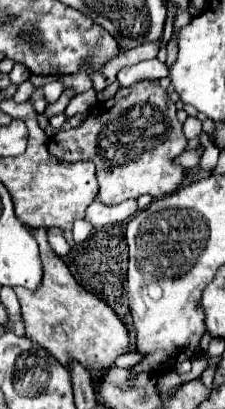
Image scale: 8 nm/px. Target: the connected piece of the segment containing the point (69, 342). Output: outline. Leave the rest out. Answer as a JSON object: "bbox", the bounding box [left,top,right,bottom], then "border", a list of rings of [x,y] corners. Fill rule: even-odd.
{"bbox":[16,229,130,383],"border":[[[36,229],[34,233],[40,245],[40,259],[44,265],[44,283],[40,291],[24,291],[24,287],[16,287],[18,301],[22,305],[22,319],[26,325],[26,337],[44,347],[52,357],[56,357],[66,369],[76,361],[84,369],[88,369],[92,383],[100,383],[100,379],[114,365],[114,359],[130,353],[130,335],[124,321],[116,315],[116,311],[86,291],[70,273],[66,263],[50,249],[46,229]]]}

